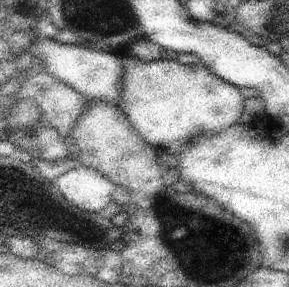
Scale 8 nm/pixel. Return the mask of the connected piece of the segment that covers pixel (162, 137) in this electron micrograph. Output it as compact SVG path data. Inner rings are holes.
M132 55L119 58L124 67L119 108L138 135L159 151L180 155L184 145L200 131L222 133L241 122L244 92L212 73L202 61L190 66L167 57L154 61L142 61Z

